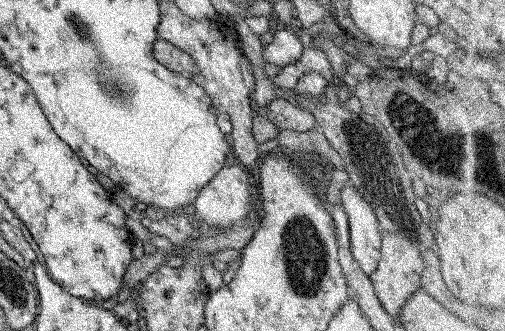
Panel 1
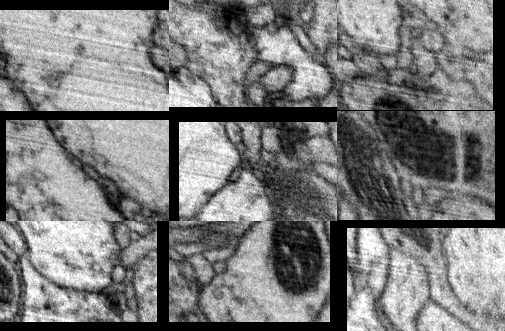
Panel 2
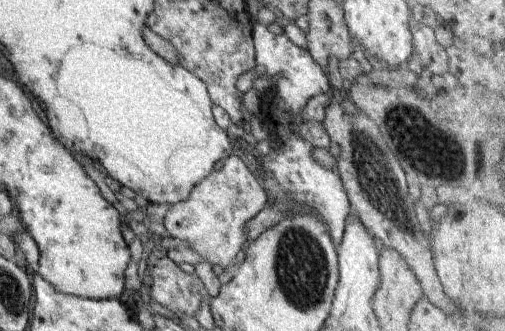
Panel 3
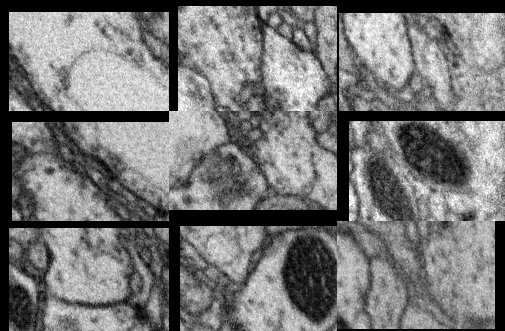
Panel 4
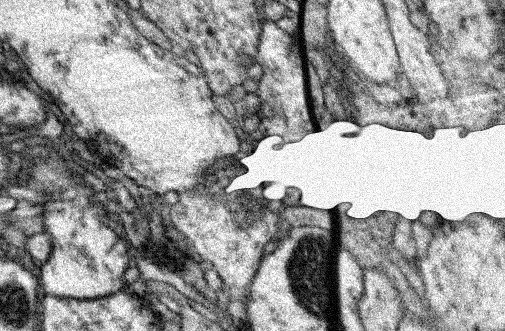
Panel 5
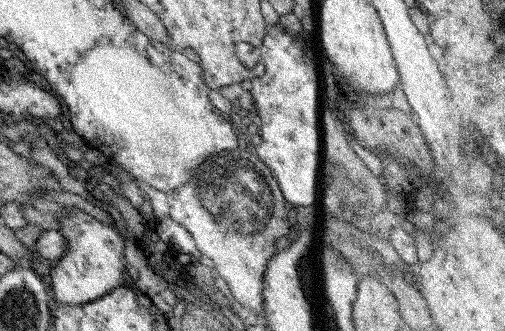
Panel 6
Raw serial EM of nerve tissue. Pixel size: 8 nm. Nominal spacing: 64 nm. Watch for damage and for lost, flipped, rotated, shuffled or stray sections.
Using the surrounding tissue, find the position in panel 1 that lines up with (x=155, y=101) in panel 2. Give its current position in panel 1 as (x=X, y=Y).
(x=155, y=91)

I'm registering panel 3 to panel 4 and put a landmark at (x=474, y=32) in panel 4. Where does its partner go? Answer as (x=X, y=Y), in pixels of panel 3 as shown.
(x=472, y=20)

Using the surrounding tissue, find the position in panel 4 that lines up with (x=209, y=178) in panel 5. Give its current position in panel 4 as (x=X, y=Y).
(x=195, y=167)

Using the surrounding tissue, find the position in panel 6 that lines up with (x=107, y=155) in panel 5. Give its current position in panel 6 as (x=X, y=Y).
(x=107, y=154)

